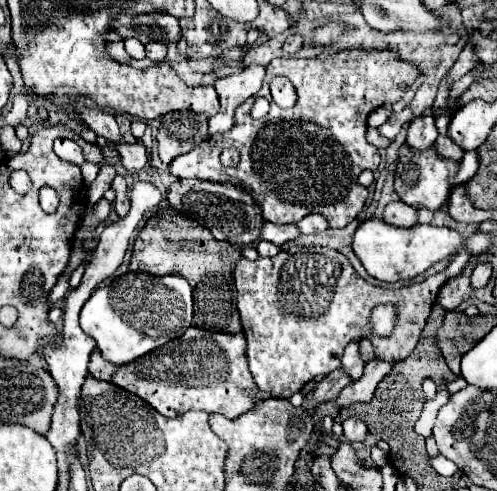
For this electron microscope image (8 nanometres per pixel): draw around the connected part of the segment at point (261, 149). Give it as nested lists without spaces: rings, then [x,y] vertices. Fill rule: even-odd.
[[[343,50],[335,54],[323,52],[315,58],[275,58],[267,66],[263,88],[235,110],[235,124],[231,132],[213,136],[191,152],[177,156],[169,164],[169,172],[177,178],[199,178],[209,182],[231,182],[243,186],[247,188],[247,192],[251,192],[251,196],[255,196],[255,202],[263,208],[263,218],[273,224],[299,222],[303,216],[319,212],[327,218],[331,228],[345,228],[357,218],[367,200],[367,188],[357,184],[357,176],[363,170],[377,170],[381,160],[379,150],[365,140],[367,116],[379,106],[395,104],[397,100],[401,100],[405,96],[403,86],[413,86],[419,76],[421,72],[415,64],[403,60],[391,50]],[[273,76],[287,76],[293,82],[299,100],[289,110],[281,110],[275,102],[271,102],[271,112],[265,118],[253,120],[249,114],[253,100],[259,96],[271,100],[269,82]],[[223,148],[237,148],[241,152],[241,160],[237,166],[229,168],[221,164],[219,154]]]

